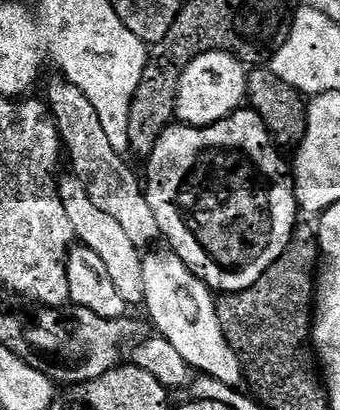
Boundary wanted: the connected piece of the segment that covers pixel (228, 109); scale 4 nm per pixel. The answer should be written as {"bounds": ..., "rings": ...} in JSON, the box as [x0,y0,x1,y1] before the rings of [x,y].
{"bounds":[174,50,248,126],"rings":[[[221,50],[198,56],[182,72],[174,114],[183,125],[209,126],[245,105],[248,97],[248,75],[245,63]]]}

